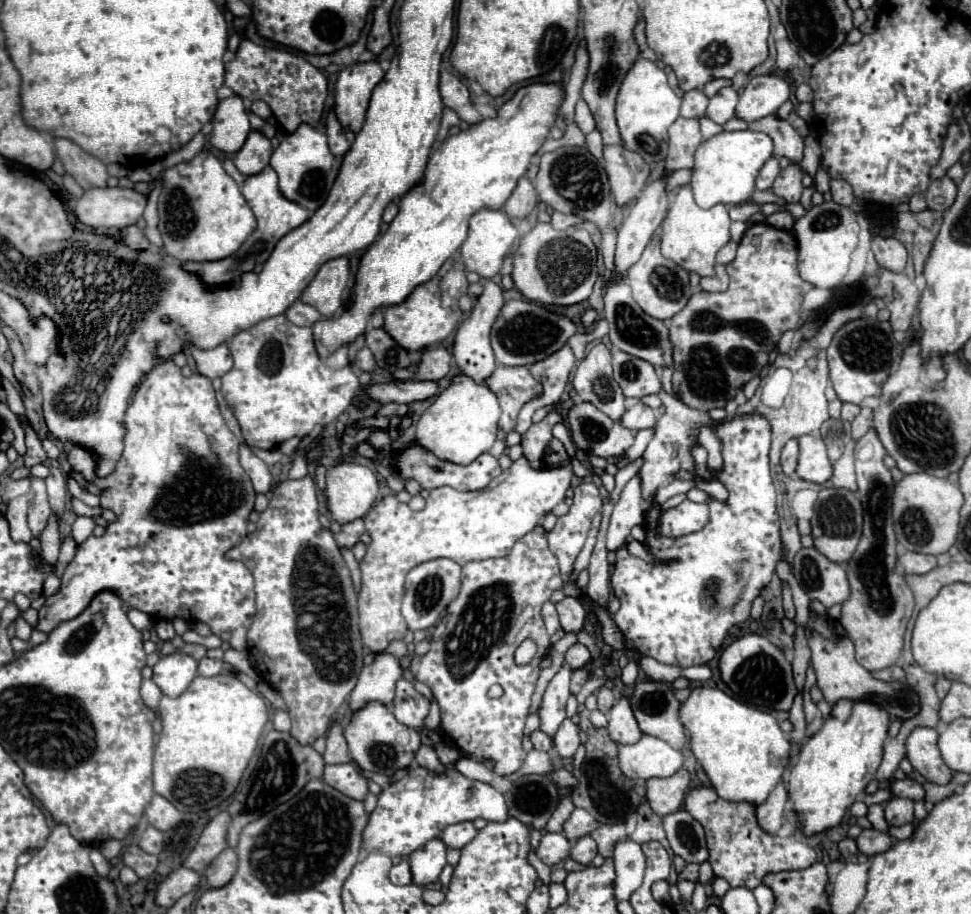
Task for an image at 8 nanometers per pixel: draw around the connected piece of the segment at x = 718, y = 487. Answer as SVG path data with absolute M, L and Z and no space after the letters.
M695 478L697 480L697 488L701 488L701 490L705 490L707 494L711 494L711 498L715 498L715 500L719 500L719 502L725 502L727 500L727 488L721 484L721 482L717 482L717 480L713 480L713 482L703 482L703 480L699 480L699 478Z

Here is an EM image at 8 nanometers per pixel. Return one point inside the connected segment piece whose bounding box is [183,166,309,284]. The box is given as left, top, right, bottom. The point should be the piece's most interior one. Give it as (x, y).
(276, 216)

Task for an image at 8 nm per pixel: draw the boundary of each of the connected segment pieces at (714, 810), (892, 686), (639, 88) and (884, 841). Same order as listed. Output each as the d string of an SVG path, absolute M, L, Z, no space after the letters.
M699 786L691 790L685 798L685 810L703 826L707 834L709 862L713 866L715 876L725 878L733 888L745 886L753 890L763 882L765 874L783 872L783 870L803 870L817 860L815 850L807 846L805 840L801 840L799 836L797 838L769 836L757 824L753 804L721 802L713 788Z
M813 616L807 624L807 638L809 638L809 648L813 652L813 670L817 674L817 686L823 692L825 700L829 706L835 706L837 700L869 700L877 704L879 708L889 712L889 718L899 718L899 720L909 720L919 712L919 696L917 692L905 684L905 682L881 682L871 676L869 670L865 670L857 660L855 660L855 648L849 638L837 640L837 634L833 630L833 620L827 616Z
M639 58L627 72L617 96L617 126L627 148L641 154L649 164L667 156L667 128L679 118L681 98L667 84L667 74L645 58Z
M863 830L857 838L857 848L865 854L865 856L875 856L875 854L881 854L881 852L887 852L891 848L893 840L889 834L883 834L879 830Z

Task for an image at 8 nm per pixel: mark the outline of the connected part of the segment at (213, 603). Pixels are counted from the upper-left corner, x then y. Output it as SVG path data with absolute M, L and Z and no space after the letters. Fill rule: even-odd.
M171 360L165 362L165 364L159 364L155 366L143 380L141 384L137 386L135 394L133 394L133 400L127 408L127 414L125 414L125 426L127 426L127 434L125 434L125 450L123 450L123 456L121 460L117 462L115 466L115 472L107 478L97 478L95 476L95 460L91 456L91 452L87 452L85 448L79 448L79 446L73 446L71 452L69 452L69 464L73 470L81 472L87 480L93 480L97 482L97 486L105 488L105 492L101 494L101 506L103 508L109 508L115 512L117 520L111 522L105 530L105 534L101 538L87 538L83 544L79 544L77 548L77 554L73 558L73 562L67 566L63 578L61 578L61 588L57 594L49 596L43 604L43 608L39 610L39 622L37 626L33 626L35 630L39 632L45 632L49 634L57 624L65 622L65 620L71 620L75 616L79 616L87 606L89 602L93 600L93 596L101 590L113 590L125 606L133 606L133 608L139 608L141 612L153 616L153 618L165 618L165 620L173 620L173 618L183 618L187 622L205 622L211 632L215 636L219 636L221 640L227 640L231 644L231 648L235 650L245 650L247 648L247 630L251 626L251 620L255 616L255 592L253 592L253 574L251 570L247 570L247 566L243 566L243 562L237 562L237 560L229 560L225 558L227 552L237 546L245 536L247 536L247 522L249 522L249 514L253 512L253 504L255 504L255 490L251 486L251 478L247 478L247 472L239 466L239 440L231 434L231 430L227 428L225 420L221 418L221 412L219 412L219 406L217 406L217 400L215 400L215 390L211 386L211 380L205 378L205 376L199 376L199 374L193 374L191 378L185 378L181 374L181 368L177 364L173 364ZM185 472L189 472L189 484L177 484L179 478L185 476Z

